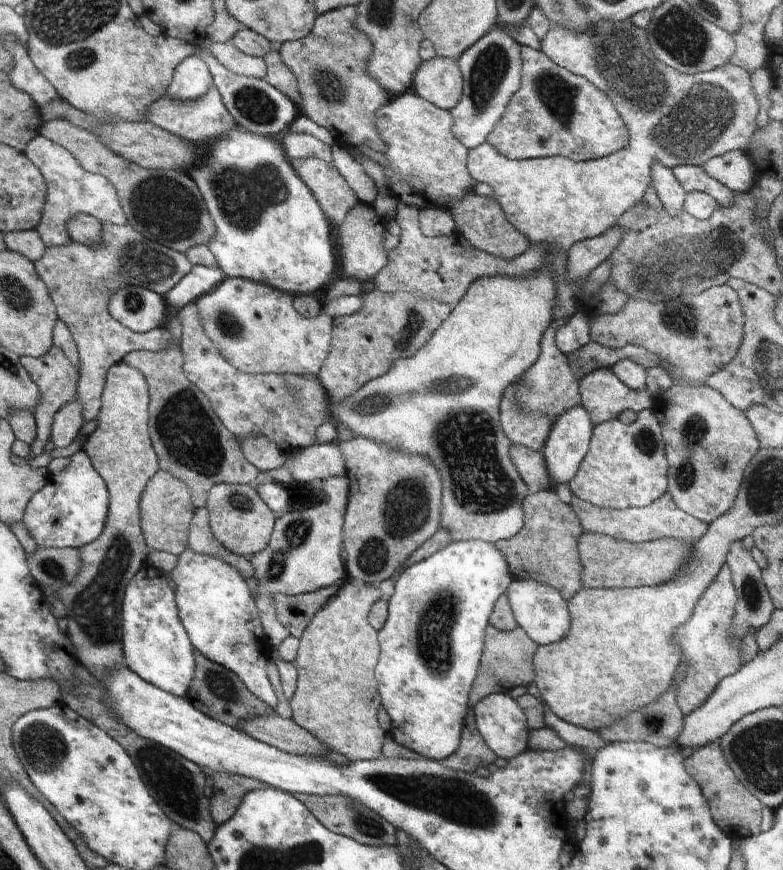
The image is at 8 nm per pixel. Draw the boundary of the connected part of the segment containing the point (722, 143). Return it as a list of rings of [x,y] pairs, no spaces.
[[[596,18],[593,19],[594,24],[591,31],[576,32],[568,30],[565,26],[554,25],[547,32],[547,35],[541,40],[540,51],[542,51],[552,62],[569,70],[572,74],[584,77],[589,80],[596,88],[599,88],[604,94],[608,95],[608,98],[612,101],[612,104],[616,107],[618,114],[622,117],[624,124],[628,131],[628,144],[614,154],[602,157],[601,159],[590,159],[587,161],[573,161],[566,157],[536,157],[533,159],[524,159],[521,161],[515,161],[506,158],[503,154],[500,154],[490,143],[482,143],[473,149],[468,149],[467,154],[467,169],[471,174],[474,182],[486,183],[493,188],[493,199],[501,206],[505,217],[519,230],[525,237],[529,239],[530,246],[547,245],[552,249],[555,245],[560,247],[566,256],[577,242],[581,240],[591,239],[592,237],[600,236],[603,232],[606,232],[610,227],[613,227],[619,222],[619,218],[635,204],[644,202],[644,193],[646,188],[652,185],[651,168],[654,163],[660,163],[665,167],[671,169],[678,165],[698,165],[704,166],[706,162],[714,157],[725,155],[730,151],[746,151],[747,146],[750,144],[751,136],[757,130],[756,116],[759,113],[759,102],[757,101],[753,82],[751,76],[747,70],[733,65],[732,63],[726,63],[724,66],[698,73],[695,75],[685,75],[678,72],[676,69],[669,67],[667,64],[660,62],[657,56],[654,56],[652,49],[649,45],[649,38],[647,32],[644,29],[638,28],[630,20],[613,21]]]

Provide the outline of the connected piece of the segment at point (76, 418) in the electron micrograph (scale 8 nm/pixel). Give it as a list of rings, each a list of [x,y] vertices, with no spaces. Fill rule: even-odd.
[[[77,398],[66,403],[54,416],[51,438],[56,450],[67,448],[77,438],[80,427],[85,424],[80,401]]]

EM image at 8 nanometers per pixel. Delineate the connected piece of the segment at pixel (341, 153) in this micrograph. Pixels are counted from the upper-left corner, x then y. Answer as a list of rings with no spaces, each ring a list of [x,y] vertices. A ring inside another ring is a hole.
[[[335,142],[329,147],[332,151],[333,165],[344,177],[348,186],[356,193],[362,204],[372,206],[374,200],[376,200],[376,183],[364,171],[363,167],[350,156],[350,152],[342,144]]]

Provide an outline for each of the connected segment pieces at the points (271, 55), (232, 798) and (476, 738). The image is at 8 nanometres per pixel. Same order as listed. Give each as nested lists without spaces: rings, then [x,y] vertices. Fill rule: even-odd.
[[[274,47],[263,59],[267,66],[267,73],[263,79],[270,86],[280,90],[284,96],[299,104],[299,88],[296,86],[295,74],[292,74],[282,62],[277,47]]]
[[[214,772],[208,777],[214,782],[213,796],[209,803],[211,817],[217,826],[228,822],[228,819],[236,814],[247,792],[268,786],[258,779],[230,773]]]
[[[470,708],[461,732],[458,750],[443,762],[449,769],[463,773],[484,773],[488,764],[496,762],[496,754],[484,742],[476,728],[474,713]]]

